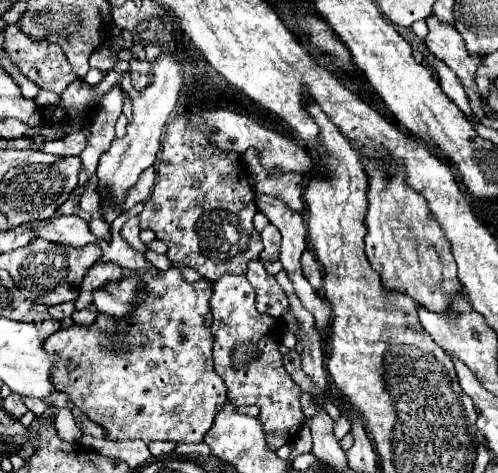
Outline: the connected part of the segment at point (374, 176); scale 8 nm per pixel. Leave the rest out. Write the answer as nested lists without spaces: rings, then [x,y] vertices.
[[[362,158],[362,162],[370,174],[366,256],[372,268],[380,274],[384,288],[410,296],[420,308],[430,312],[456,314],[452,296],[462,292],[462,284],[456,274],[456,262],[450,254],[448,240],[436,220],[432,220],[426,200],[406,186],[402,170],[398,170],[394,178],[386,178],[382,160]]]

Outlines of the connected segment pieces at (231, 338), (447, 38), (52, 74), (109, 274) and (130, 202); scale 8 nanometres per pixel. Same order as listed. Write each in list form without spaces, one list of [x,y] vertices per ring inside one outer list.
[[[222,276],[214,282],[212,306],[212,332],[214,332],[214,364],[222,376],[228,400],[234,406],[254,404],[260,408],[258,420],[266,434],[266,444],[276,450],[284,444],[292,444],[302,428],[300,410],[300,386],[290,378],[282,364],[280,346],[280,322],[264,316],[254,306],[254,288],[246,276]]]
[[[430,14],[426,18],[426,24],[430,30],[428,36],[424,38],[428,50],[436,58],[446,62],[450,66],[450,70],[456,72],[462,86],[476,90],[474,74],[476,74],[476,68],[482,64],[482,58],[480,56],[468,56],[468,52],[464,48],[464,40],[452,24],[438,20],[434,14]]]
[[[10,24],[4,30],[4,44],[6,44],[6,54],[8,58],[18,66],[20,74],[24,74],[28,80],[36,82],[44,90],[52,90],[56,94],[62,94],[68,84],[72,84],[78,76],[72,72],[62,48],[58,44],[50,44],[46,40],[34,40],[28,34],[20,30],[20,26]]]
[[[96,262],[88,274],[82,280],[82,288],[80,288],[80,296],[76,298],[76,310],[82,310],[86,306],[92,304],[92,292],[98,288],[104,288],[110,282],[118,282],[122,276],[122,268],[116,264],[104,264],[104,262]]]
[[[150,166],[150,168],[146,168],[142,174],[140,174],[140,178],[138,178],[138,182],[132,186],[132,188],[128,188],[128,194],[126,194],[126,200],[124,200],[124,210],[130,210],[134,204],[138,204],[138,202],[146,202],[148,198],[150,198],[150,194],[152,194],[152,188],[154,188],[154,180],[156,178],[156,172],[154,172],[154,168]]]

